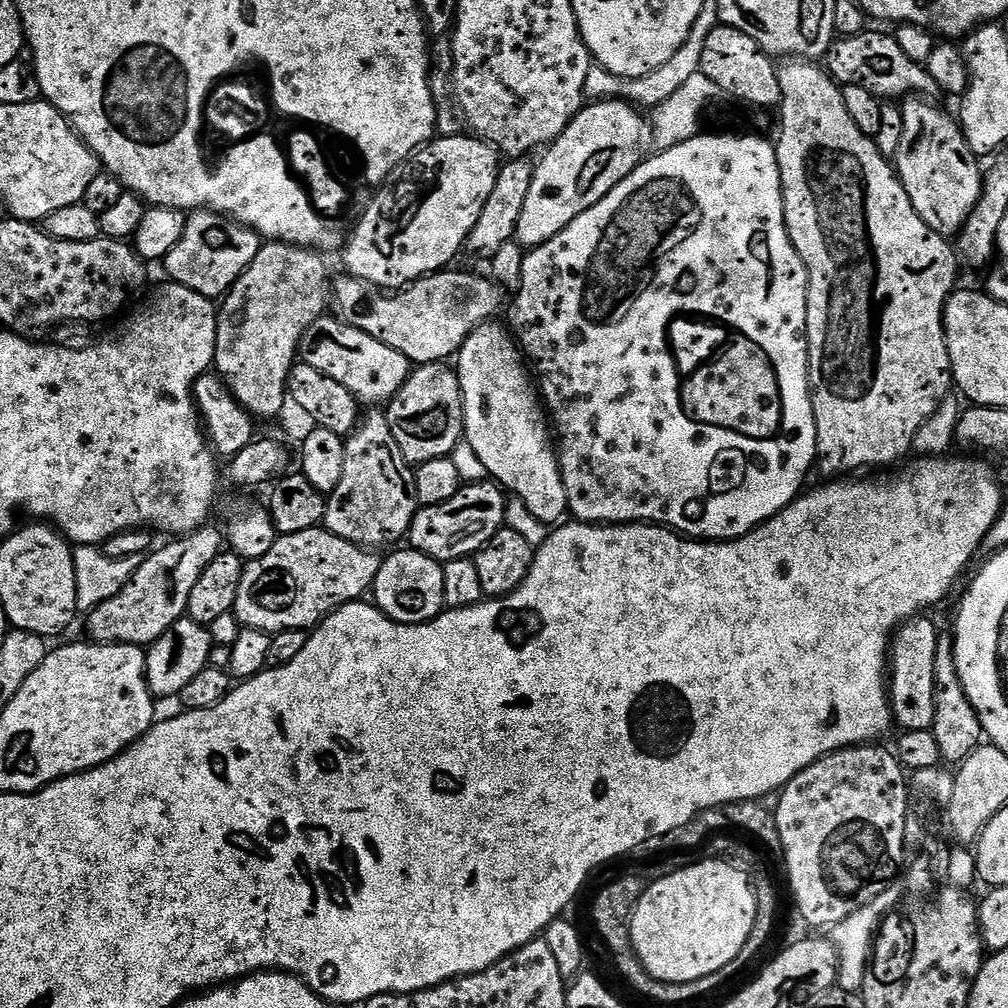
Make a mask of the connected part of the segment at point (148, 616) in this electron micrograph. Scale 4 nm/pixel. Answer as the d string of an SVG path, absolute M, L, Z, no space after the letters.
M213 526L197 528L187 536L173 539L160 549L149 551L136 565L136 573L122 586L114 598L102 602L93 612L87 613L89 641L97 644L139 644L154 643L176 620L185 619L190 602L190 590L202 570L218 558L226 544L226 536Z

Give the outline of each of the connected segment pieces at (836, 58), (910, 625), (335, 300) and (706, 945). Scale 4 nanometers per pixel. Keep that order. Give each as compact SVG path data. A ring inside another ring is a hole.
M865 30L862 34L846 36L833 43L826 57L826 68L837 84L862 86L877 98L905 98L937 91L934 78L930 78L923 64L916 64L902 54L902 46L898 46L895 35L883 36L880 32L872 31Z
M921 614L915 620L905 620L903 625L894 633L894 643L890 648L890 703L894 713L894 724L897 729L926 730L931 732L936 717L936 674L935 666L938 650L942 647L942 640L936 633L936 624L927 620L927 615Z
M452 271L434 272L403 290L389 292L356 276L340 274L331 281L330 300L335 315L345 324L370 334L370 338L378 338L378 342L398 350L398 354L406 354L413 365L448 362L459 353L474 329L499 317L496 315L506 299L500 285L487 275Z
M708 858L705 861L704 868L684 868L681 870L680 876L666 877L664 884L652 884L649 888L647 885L646 890L641 891L638 907L632 911L632 945L636 955L640 957L642 966L654 980L665 980L668 984L685 984L687 980L701 980L711 976L714 972L723 972L726 965L734 962L734 958L738 958L742 946L746 946L746 942L750 938L750 930L754 930L756 894L751 879L747 875L738 874L737 869L730 866L729 861L715 858Z

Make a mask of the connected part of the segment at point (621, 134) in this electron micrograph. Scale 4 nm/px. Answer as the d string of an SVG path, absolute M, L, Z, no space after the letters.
M597 100L585 103L580 113L568 121L566 130L547 145L545 154L536 164L536 173L530 182L530 194L526 194L526 203L522 206L522 218L518 218L518 230L516 231L516 243L525 250L531 250L550 242L578 214L590 210L618 182L622 182L634 169L647 160L653 151L652 125L649 117L641 109L631 105L626 100Z

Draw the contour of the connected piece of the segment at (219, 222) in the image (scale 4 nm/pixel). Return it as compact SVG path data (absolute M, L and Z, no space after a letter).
M192 210L187 213L178 246L174 246L174 250L164 256L162 267L168 271L167 279L171 283L181 284L186 286L186 290L194 290L209 298L220 298L229 292L238 277L250 266L250 262L254 262L254 254L258 254L261 243L262 238L253 228L237 224L235 220L229 220L219 212Z

